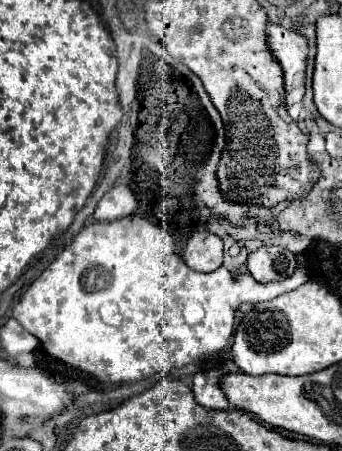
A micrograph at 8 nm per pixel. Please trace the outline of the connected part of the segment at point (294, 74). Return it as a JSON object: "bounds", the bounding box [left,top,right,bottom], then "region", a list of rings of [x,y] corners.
{"bounds":[265,22,307,118],"region":[[[273,22],[267,24],[265,34],[267,34],[269,52],[283,70],[285,108],[293,118],[297,118],[297,114],[301,112],[301,98],[305,94],[307,40],[297,32],[291,32]]]}

